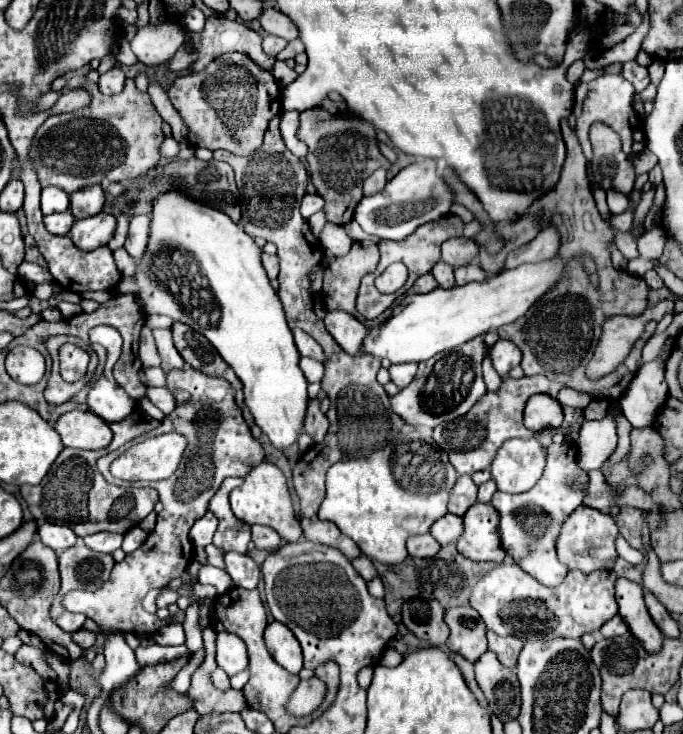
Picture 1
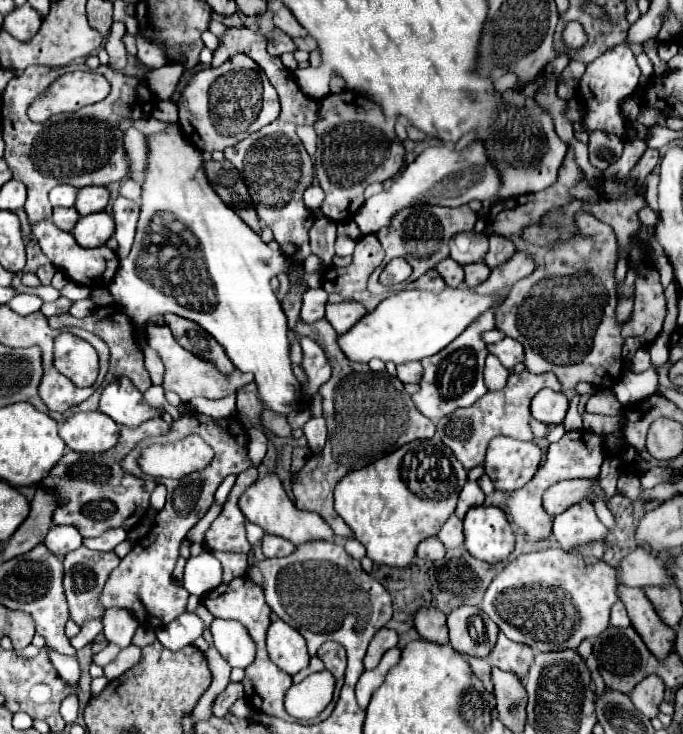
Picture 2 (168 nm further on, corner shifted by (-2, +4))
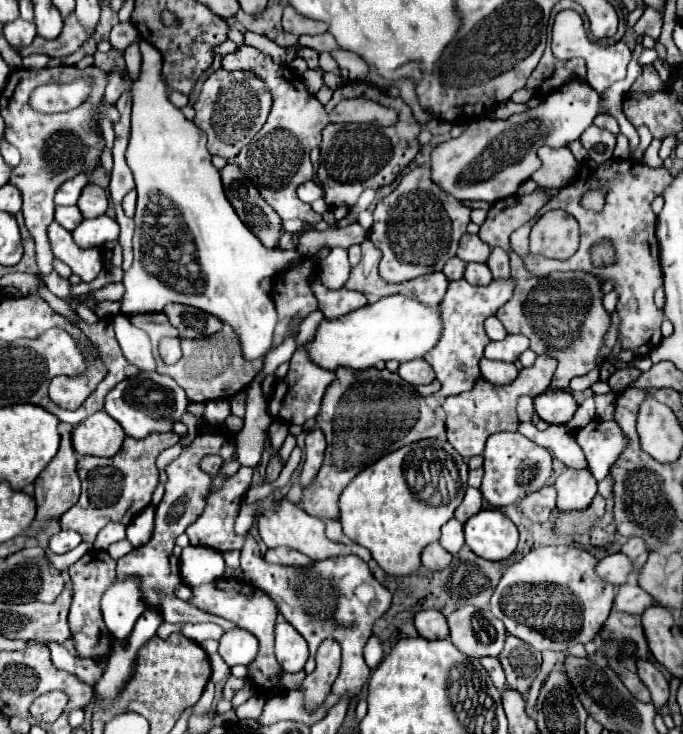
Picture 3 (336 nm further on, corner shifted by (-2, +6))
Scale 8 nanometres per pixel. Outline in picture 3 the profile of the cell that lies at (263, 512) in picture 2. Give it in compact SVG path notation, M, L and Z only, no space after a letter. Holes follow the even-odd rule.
M282 500L282 506L270 506L262 512L262 518L258 518L258 532L264 540L264 544L268 548L274 548L274 546L286 546L286 548L292 548L292 550L298 550L302 554L306 554L308 558L312 560L322 560L322 558L330 558L330 556L348 556L348 554L354 554L358 558L362 558L364 562L368 562L372 556L366 548L358 546L358 544L352 544L352 546L342 546L342 544L334 544L326 538L324 534L324 522L320 518L314 518L310 514L306 514L302 508Z

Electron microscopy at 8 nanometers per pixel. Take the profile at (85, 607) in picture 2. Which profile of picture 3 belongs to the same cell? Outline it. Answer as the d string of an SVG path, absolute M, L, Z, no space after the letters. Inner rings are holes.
M90 550L76 564L72 564L68 572L70 572L72 588L74 588L74 598L72 598L72 606L70 606L70 614L68 614L68 626L72 632L74 646L78 650L78 656L92 658L92 660L106 660L112 652L114 638L112 638L110 630L106 630L106 624L102 622L100 598L102 598L102 592L116 578L116 562L108 556L108 552Z

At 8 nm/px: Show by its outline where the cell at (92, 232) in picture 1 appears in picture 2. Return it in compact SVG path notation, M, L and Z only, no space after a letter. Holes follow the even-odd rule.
M96 212L78 220L72 230L76 242L82 248L98 248L114 234L114 218L108 212Z

